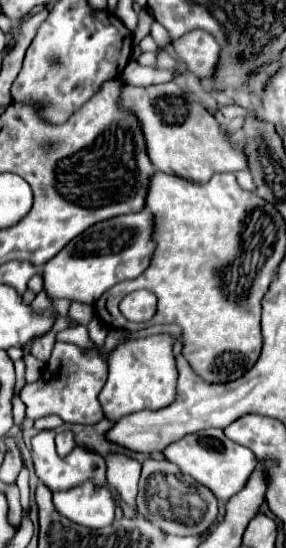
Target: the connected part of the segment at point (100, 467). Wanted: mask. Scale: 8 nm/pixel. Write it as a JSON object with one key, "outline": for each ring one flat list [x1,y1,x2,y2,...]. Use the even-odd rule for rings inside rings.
{"outline":[[41,431,31,439,31,443,33,443,35,473,51,491,67,491,67,489,77,487,79,483,85,483,85,481,93,481,99,487,107,487,105,459,99,453,77,445,65,459,59,459,57,453,55,453,55,431]]}

